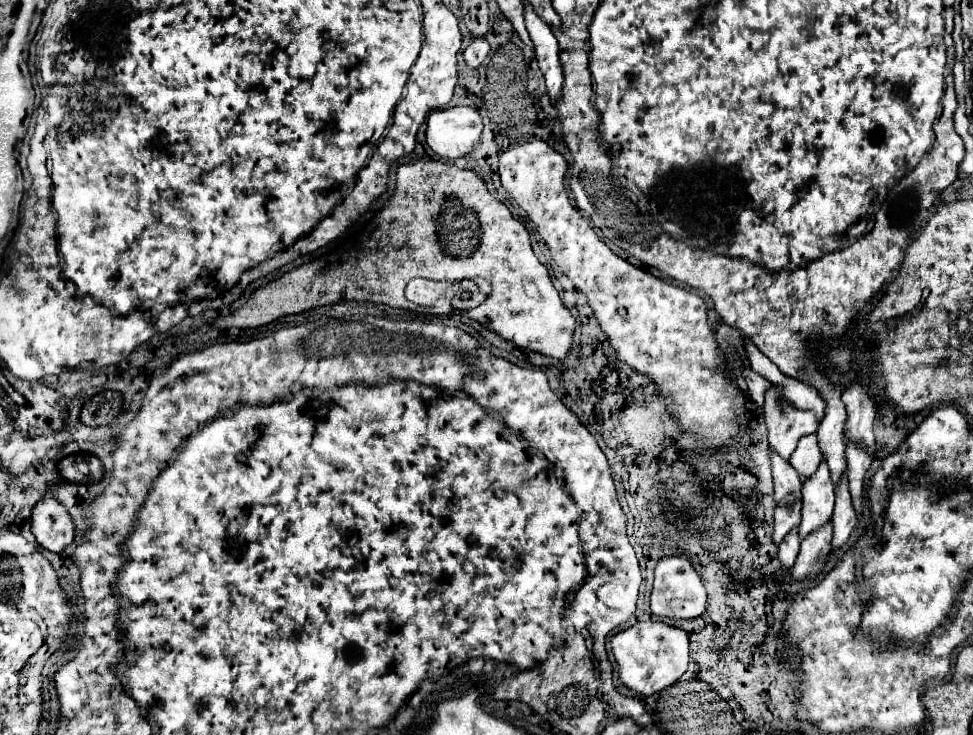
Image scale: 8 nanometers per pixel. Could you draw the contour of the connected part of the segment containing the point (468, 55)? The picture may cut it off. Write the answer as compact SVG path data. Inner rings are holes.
M475 37L471 41L471 45L463 51L463 59L469 67L479 67L483 63L483 59L487 57L487 53L489 53L489 43L485 39Z

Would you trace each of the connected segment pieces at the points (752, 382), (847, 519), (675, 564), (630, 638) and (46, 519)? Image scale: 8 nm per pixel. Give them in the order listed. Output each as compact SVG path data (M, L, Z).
M749 365L743 369L743 377L745 377L747 387L749 387L749 397L753 399L753 403L757 405L757 409L761 409L767 389L771 389L771 383L765 381L763 377L759 377L759 375L749 367Z
M843 477L843 485L839 485L835 493L837 493L837 499L835 499L835 511L831 517L831 525L833 525L831 549L833 551L847 543L853 527L857 525L857 517L851 505L851 495L847 493L847 477Z
M663 557L655 567L655 581L651 591L651 613L657 617L695 619L695 617L701 617L705 609L707 609L707 593L693 565L685 557Z
M643 621L613 635L611 651L619 665L621 683L647 697L673 685L687 671L689 637L683 629L671 627L663 621Z
M49 491L39 499L31 513L31 531L37 543L49 551L61 553L75 537L75 525L69 511Z

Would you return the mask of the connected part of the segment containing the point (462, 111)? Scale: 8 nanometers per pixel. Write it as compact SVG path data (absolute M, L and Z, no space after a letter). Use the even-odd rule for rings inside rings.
M473 107L433 111L429 115L427 143L437 155L445 159L457 159L473 149L477 137L481 135L481 129L483 123L479 111Z

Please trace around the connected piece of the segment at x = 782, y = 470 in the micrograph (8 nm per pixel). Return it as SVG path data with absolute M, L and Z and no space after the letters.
M769 453L773 467L773 483L775 483L775 503L785 499L787 495L801 497L801 481L789 461L783 461L777 453Z

